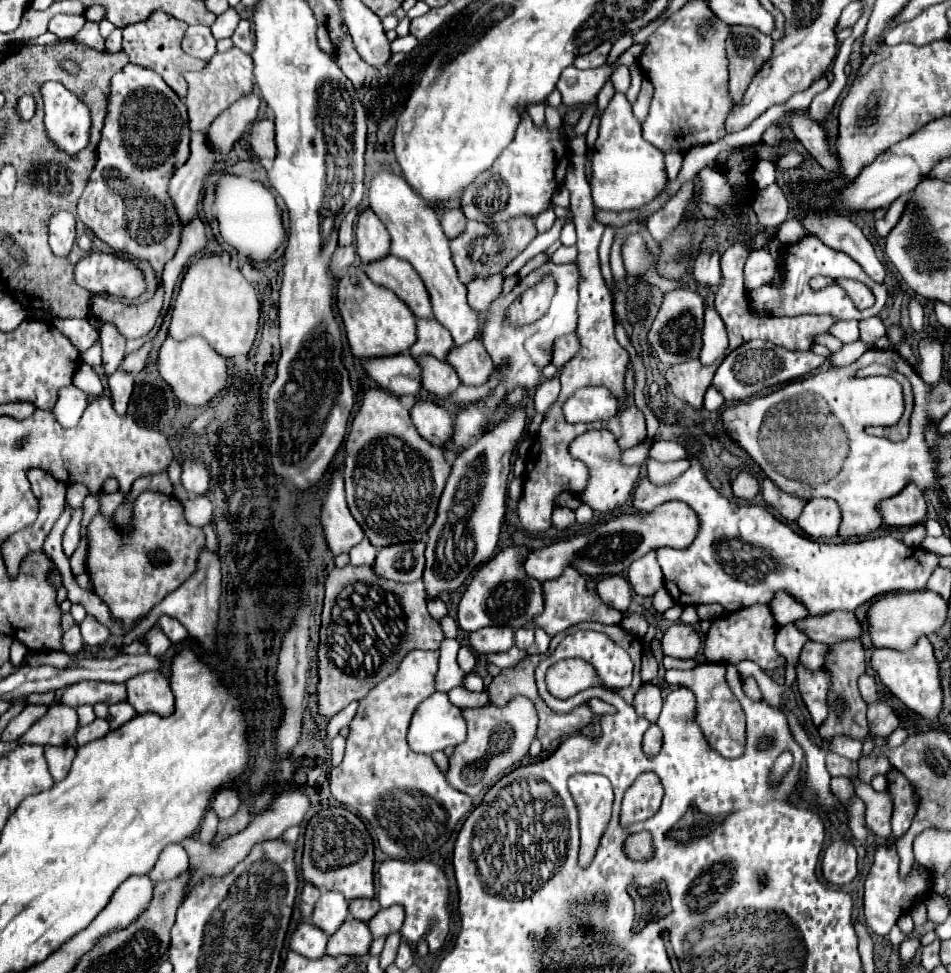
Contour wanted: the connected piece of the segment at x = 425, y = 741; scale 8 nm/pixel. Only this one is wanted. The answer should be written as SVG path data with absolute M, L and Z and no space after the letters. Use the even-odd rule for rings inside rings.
M434 692L418 706L408 730L408 746L422 754L432 754L446 746L458 746L464 738L466 722L460 708L452 706L444 692Z

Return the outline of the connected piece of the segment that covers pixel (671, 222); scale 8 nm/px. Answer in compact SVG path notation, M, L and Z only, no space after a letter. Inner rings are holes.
M687 182L664 208L660 208L648 218L648 232L652 234L654 240L660 242L660 238L664 238L680 222L684 208L692 200L692 194L694 194L694 184Z

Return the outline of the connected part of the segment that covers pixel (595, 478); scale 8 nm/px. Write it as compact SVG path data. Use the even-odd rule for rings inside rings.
M590 430L578 438L572 440L572 448L570 454L582 462L588 464L590 468L590 480L588 480L588 488L582 492L582 502L586 502L592 510L596 512L608 512L614 510L618 506L622 506L628 500L628 494L632 492L632 488L638 482L638 466L622 466L620 464L620 450L618 444L614 440L614 434L606 432L606 430Z

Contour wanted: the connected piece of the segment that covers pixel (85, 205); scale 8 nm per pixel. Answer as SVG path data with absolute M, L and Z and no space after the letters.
M126 64L112 76L96 166L78 200L78 216L112 250L148 260L156 278L180 242L180 220L168 196L168 180L176 166L186 162L188 144L186 106L162 76L134 64Z

